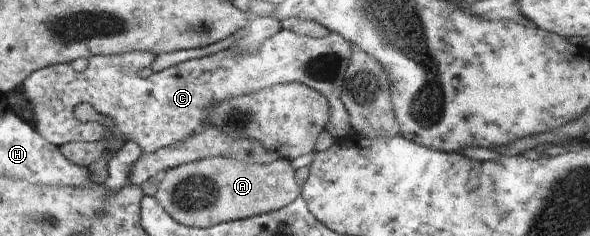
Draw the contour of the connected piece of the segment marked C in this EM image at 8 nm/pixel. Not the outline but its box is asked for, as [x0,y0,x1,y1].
[21,29,355,155]

